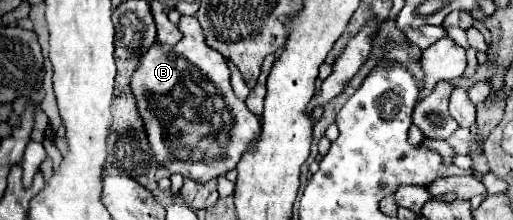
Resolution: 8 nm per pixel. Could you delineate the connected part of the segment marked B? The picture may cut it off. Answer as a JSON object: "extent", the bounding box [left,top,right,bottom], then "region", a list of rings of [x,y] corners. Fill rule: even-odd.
{"extent":[130,16,260,184],"region":[[[182,16],[178,22],[182,40],[174,46],[154,42],[138,62],[138,68],[130,76],[130,90],[134,94],[138,114],[144,122],[148,144],[158,160],[170,172],[178,172],[184,178],[206,184],[236,168],[242,154],[252,150],[260,136],[260,120],[246,108],[242,100],[236,98],[230,86],[230,68],[226,58],[216,50],[206,46],[200,22],[196,16]]]}

